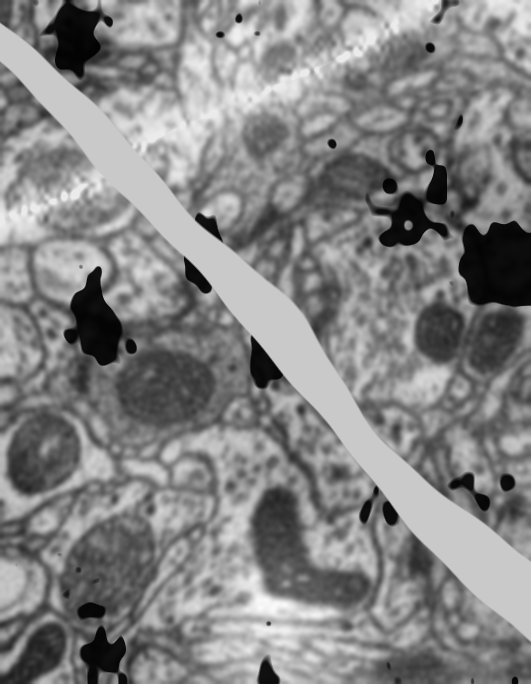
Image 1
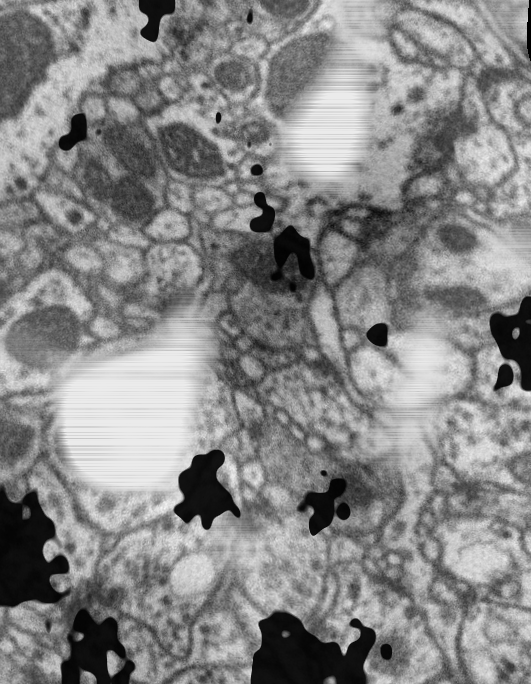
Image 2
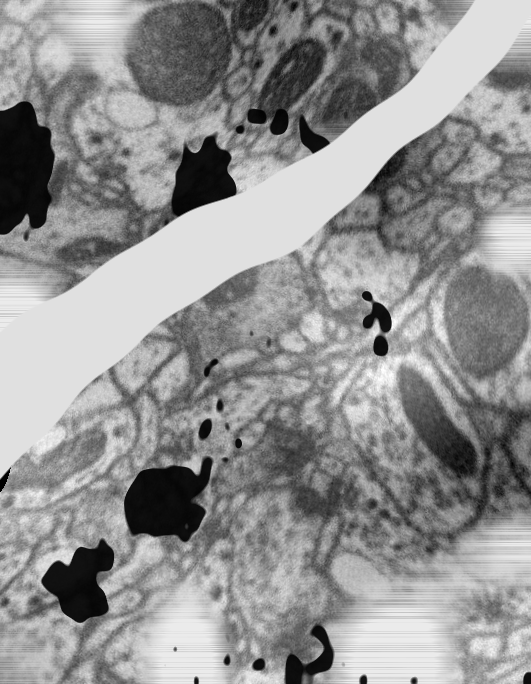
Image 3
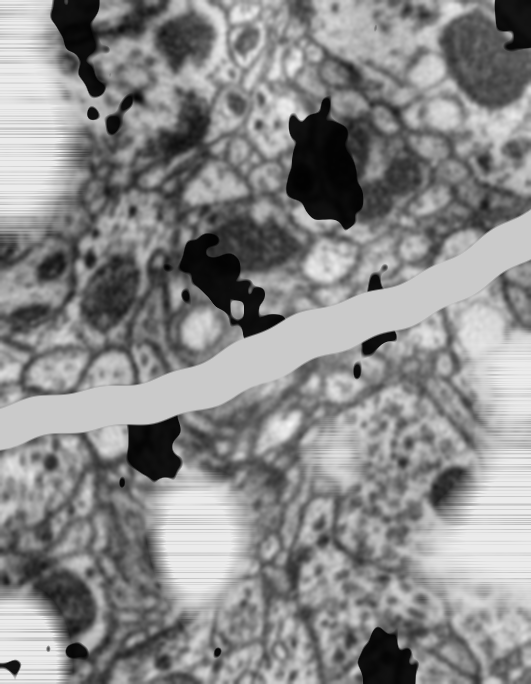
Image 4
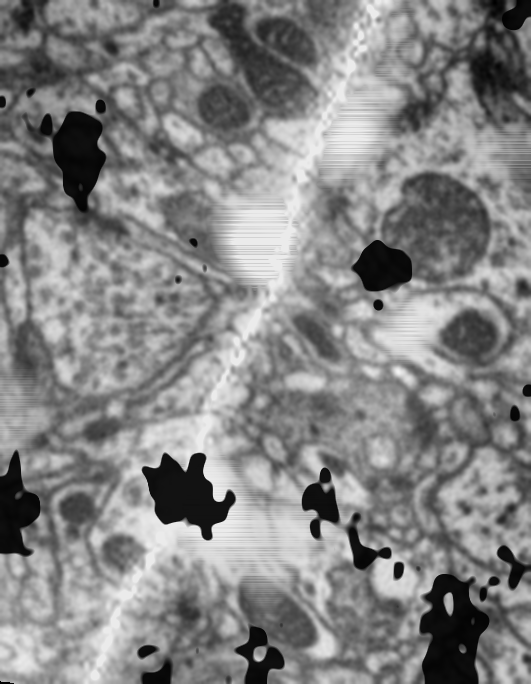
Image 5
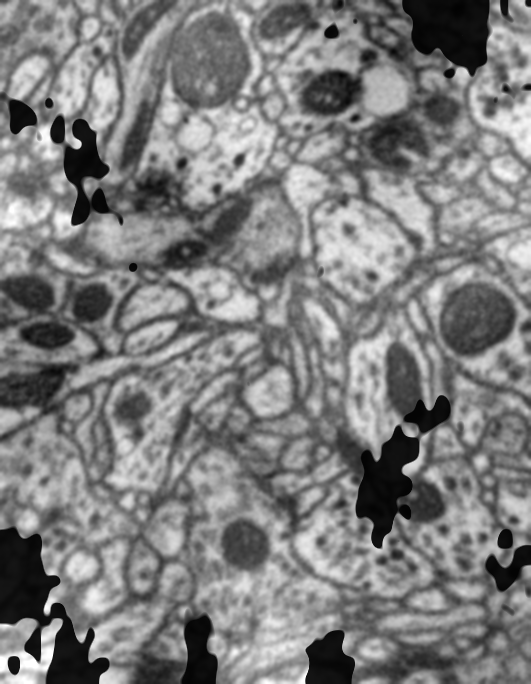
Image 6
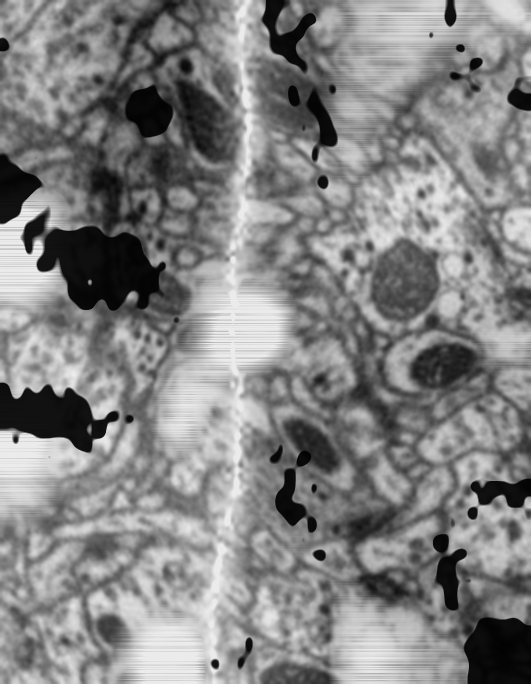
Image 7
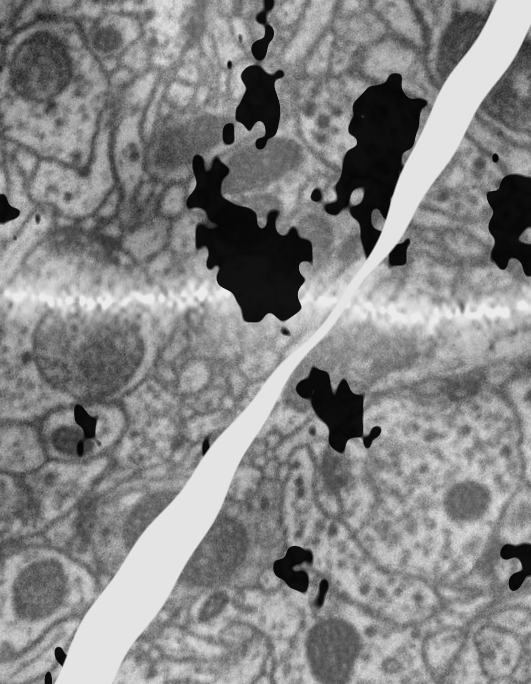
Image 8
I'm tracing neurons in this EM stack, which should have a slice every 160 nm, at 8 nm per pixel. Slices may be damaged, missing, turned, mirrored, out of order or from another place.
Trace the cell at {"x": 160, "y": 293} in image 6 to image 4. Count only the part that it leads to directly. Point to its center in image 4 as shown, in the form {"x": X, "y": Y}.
{"x": 57, "y": 373}

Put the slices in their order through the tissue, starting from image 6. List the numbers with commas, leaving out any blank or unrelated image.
6, 3, 2, 4, 1, 8, 5, 7

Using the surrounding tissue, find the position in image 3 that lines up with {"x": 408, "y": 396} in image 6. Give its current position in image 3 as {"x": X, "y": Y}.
{"x": 436, "y": 423}

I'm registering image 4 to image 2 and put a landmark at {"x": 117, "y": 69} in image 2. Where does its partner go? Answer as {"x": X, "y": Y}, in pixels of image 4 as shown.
{"x": 353, "y": 59}

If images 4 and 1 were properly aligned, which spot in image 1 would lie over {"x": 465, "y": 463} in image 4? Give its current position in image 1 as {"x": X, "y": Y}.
{"x": 445, "y": 291}

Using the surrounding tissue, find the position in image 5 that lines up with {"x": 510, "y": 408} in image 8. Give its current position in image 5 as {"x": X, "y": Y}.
{"x": 51, "y": 223}

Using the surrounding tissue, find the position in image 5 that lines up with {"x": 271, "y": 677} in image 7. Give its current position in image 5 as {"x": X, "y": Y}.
{"x": 261, "y": 598}

